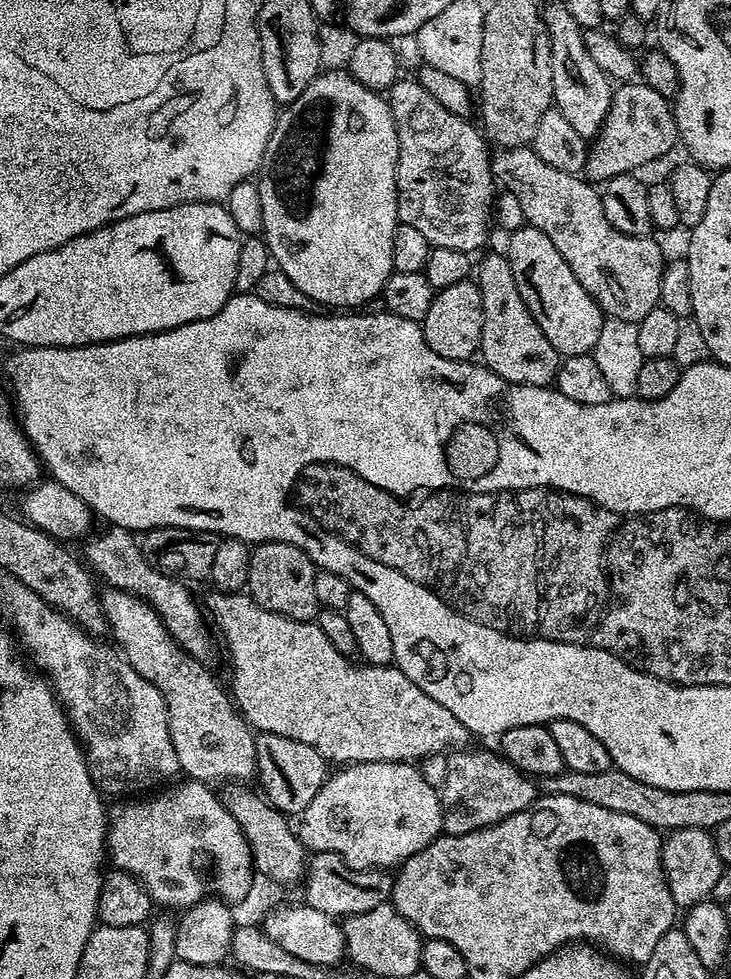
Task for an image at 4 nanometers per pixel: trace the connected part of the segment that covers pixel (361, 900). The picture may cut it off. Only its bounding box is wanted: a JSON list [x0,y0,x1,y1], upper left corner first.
[302,852,393,918]

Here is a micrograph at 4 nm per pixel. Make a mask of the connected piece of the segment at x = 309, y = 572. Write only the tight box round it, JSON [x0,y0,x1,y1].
[246,540,321,621]

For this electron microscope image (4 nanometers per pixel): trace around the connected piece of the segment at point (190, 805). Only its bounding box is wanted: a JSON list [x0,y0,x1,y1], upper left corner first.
[106,778,254,910]

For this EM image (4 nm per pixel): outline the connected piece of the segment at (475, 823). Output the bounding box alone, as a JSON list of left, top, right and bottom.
[439,750,538,836]

